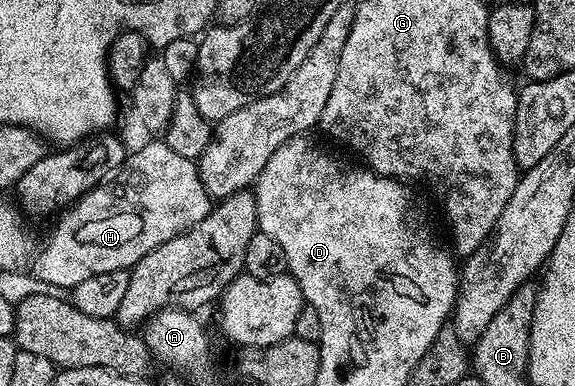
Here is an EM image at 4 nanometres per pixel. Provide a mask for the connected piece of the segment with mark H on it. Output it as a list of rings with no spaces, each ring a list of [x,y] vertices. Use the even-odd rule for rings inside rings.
[[[163,140],[149,142],[132,151],[112,177],[56,215],[57,227],[33,258],[33,274],[41,282],[72,288],[91,276],[129,270],[159,244],[199,224],[214,205],[194,159],[171,152]]]

